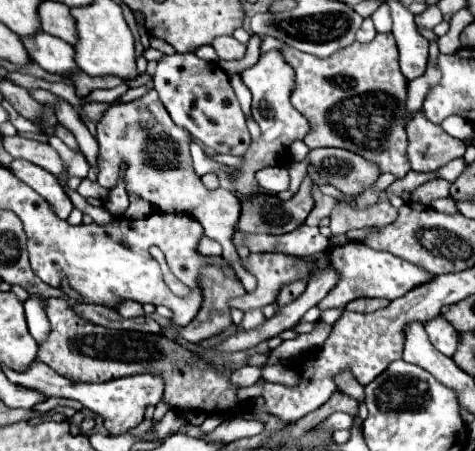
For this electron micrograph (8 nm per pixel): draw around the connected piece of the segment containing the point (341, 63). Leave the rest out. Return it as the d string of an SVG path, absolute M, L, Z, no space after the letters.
M390 32L376 34L374 40L368 44L354 42L334 52L334 56L326 60L298 52L292 46L284 46L280 52L296 72L296 86L292 90L290 102L310 122L310 132L304 136L304 144L308 148L318 148L318 146L344 148L378 164L380 172L394 174L396 178L406 176L406 172L410 170L410 162L406 156L406 122L410 116L406 110L408 82L400 72L398 50Z

